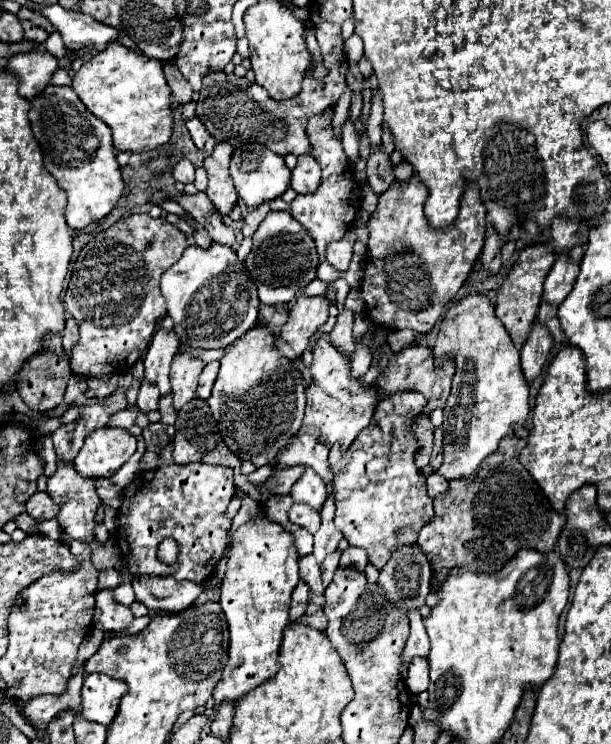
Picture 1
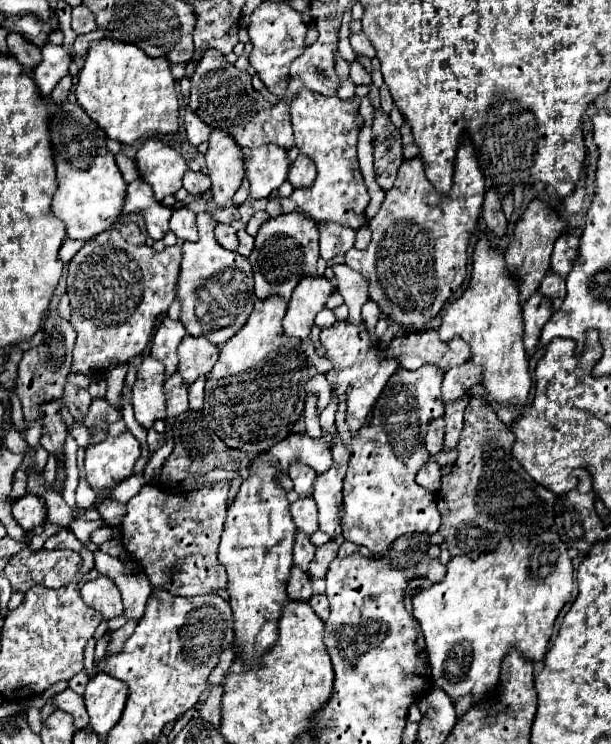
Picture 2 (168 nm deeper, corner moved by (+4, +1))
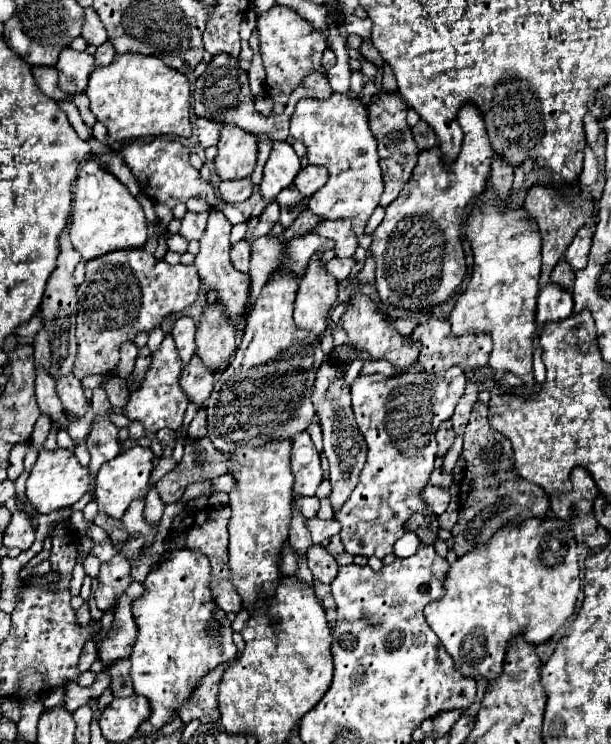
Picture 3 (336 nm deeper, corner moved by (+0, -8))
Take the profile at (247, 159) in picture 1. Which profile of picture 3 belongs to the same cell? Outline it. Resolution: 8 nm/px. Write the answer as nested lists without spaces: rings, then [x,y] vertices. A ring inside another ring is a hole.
[[[289,142],[273,144],[271,156],[265,164],[259,190],[267,202],[275,200],[283,188],[289,188],[301,170],[301,160]]]

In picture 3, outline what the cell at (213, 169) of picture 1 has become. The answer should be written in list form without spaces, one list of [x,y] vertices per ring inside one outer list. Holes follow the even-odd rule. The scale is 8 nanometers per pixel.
[[[225,124],[217,144],[215,170],[221,180],[241,180],[251,176],[257,164],[257,138],[233,124]]]

